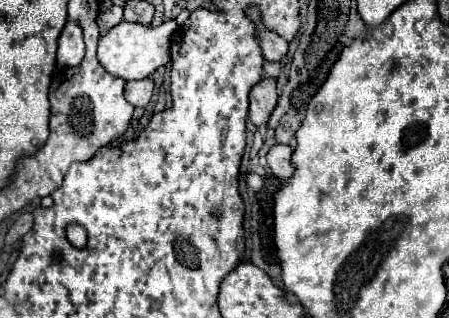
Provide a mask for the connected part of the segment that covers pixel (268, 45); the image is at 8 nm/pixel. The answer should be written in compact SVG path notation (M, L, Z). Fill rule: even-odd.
M267 29L259 31L259 43L261 43L263 55L267 61L281 61L289 51L287 41L283 41L279 35L275 35L273 31L267 31Z

